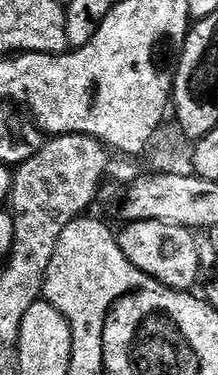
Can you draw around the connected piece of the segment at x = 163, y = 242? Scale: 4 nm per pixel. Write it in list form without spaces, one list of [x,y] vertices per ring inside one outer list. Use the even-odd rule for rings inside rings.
[[[139,221],[138,223],[126,222],[125,228],[119,231],[119,242],[123,253],[129,258],[138,270],[149,275],[150,280],[161,282],[162,288],[170,287],[176,291],[192,292],[193,286],[197,283],[197,278],[201,275],[201,251],[197,248],[197,239],[192,230],[187,227],[180,227],[174,223],[164,223],[163,221]]]

